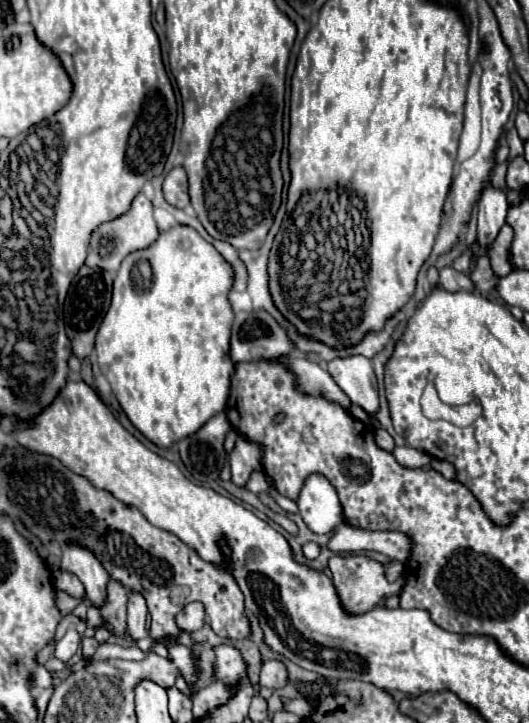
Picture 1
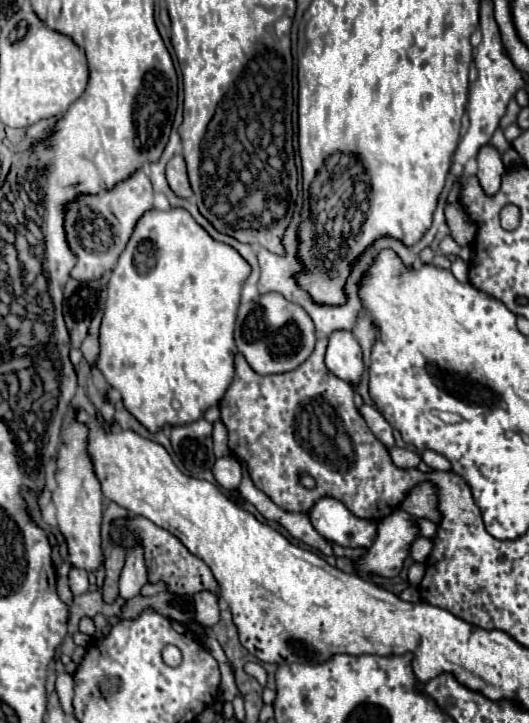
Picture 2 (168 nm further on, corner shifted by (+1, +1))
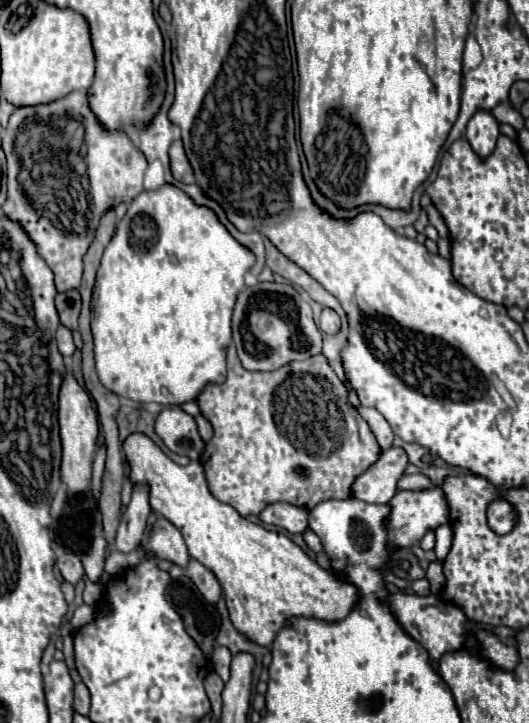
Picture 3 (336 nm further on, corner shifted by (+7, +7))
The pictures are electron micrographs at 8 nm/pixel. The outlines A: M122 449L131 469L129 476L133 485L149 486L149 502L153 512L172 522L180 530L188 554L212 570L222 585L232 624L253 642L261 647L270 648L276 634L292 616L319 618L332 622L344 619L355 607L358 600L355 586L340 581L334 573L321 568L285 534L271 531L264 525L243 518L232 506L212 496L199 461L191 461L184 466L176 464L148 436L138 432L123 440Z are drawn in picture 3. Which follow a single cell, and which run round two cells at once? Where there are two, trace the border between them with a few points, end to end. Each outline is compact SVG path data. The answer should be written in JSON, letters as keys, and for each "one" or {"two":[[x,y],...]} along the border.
{"A":"one"}

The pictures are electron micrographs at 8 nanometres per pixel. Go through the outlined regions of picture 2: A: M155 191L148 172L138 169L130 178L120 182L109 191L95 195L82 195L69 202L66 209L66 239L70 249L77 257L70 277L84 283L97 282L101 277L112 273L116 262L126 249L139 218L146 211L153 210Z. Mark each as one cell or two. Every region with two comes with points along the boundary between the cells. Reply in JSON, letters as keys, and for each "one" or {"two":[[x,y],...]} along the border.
{"A":"one"}

